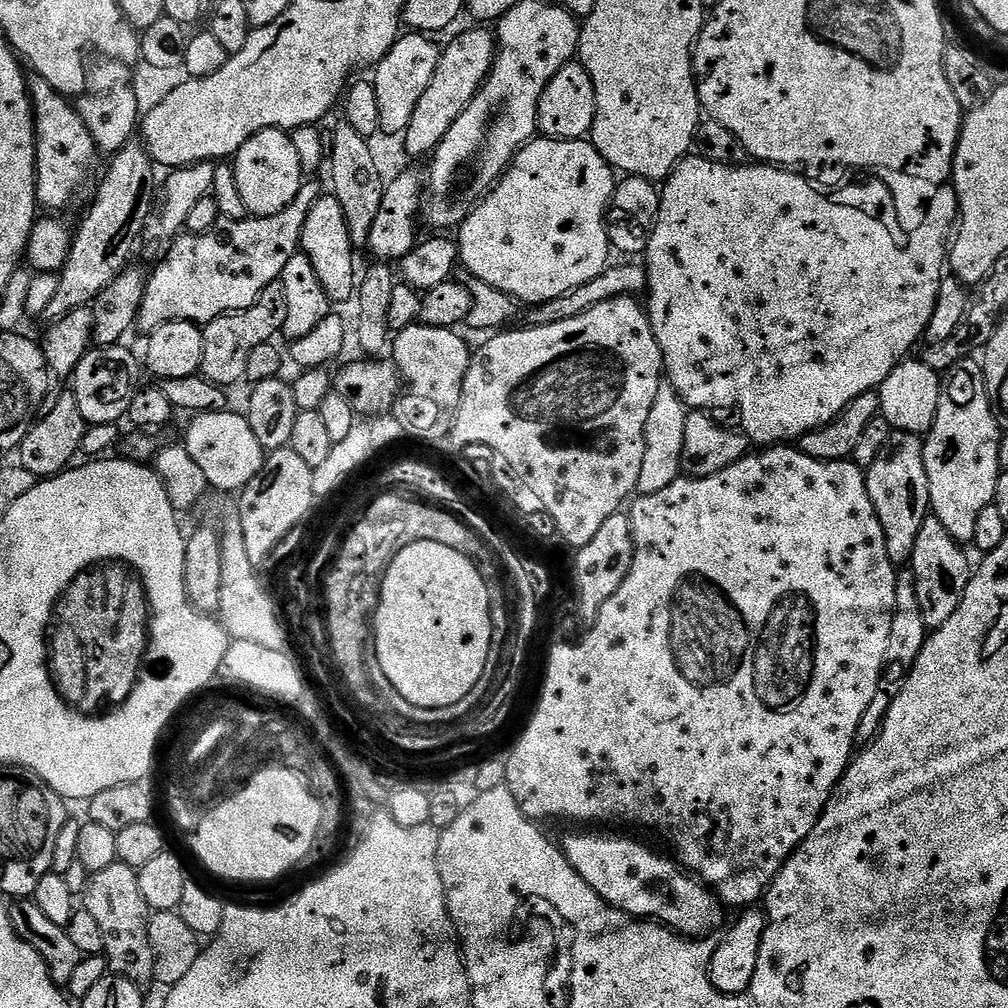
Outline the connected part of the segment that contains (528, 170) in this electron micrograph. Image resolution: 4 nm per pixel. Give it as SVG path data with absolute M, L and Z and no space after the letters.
M536 138L531 141L530 146L520 149L513 163L508 165L506 178L501 179L497 187L484 197L483 201L476 206L476 211L468 215L466 226L461 227L458 232L458 260L464 264L467 275L477 276L482 282L492 284L494 290L502 290L508 293L513 300L523 302L543 302L550 298L558 298L558 294L574 290L582 282L590 282L598 274L602 274L609 267L610 245L606 235L606 223L604 224L604 211L609 211L612 202L612 190L614 187L614 169L612 165L605 164L602 154L587 139L582 140L549 140L547 138Z

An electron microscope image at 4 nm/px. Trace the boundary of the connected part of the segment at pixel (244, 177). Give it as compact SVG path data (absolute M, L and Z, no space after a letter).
M267 128L254 134L236 151L231 166L238 182L238 194L242 194L242 202L246 202L249 217L273 216L286 210L286 206L298 198L298 190L306 183L302 162L298 162L298 149L283 128Z

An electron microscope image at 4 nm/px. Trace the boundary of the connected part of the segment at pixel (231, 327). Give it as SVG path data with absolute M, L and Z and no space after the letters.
M277 282L262 290L260 300L241 312L232 312L229 316L214 318L203 325L202 366L199 375L221 386L241 383L246 374L246 361L250 359L250 350L269 343L275 332L279 333L286 322L286 290Z

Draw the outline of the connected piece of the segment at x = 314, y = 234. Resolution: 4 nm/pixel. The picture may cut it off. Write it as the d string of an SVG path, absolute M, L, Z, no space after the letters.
M321 194L314 206L310 206L310 214L306 214L306 226L302 226L300 252L310 258L310 266L314 266L318 282L322 282L322 290L326 290L329 300L351 301L357 295L358 272L356 276L352 239L346 226L346 214L342 214L342 206L338 206L336 195Z

